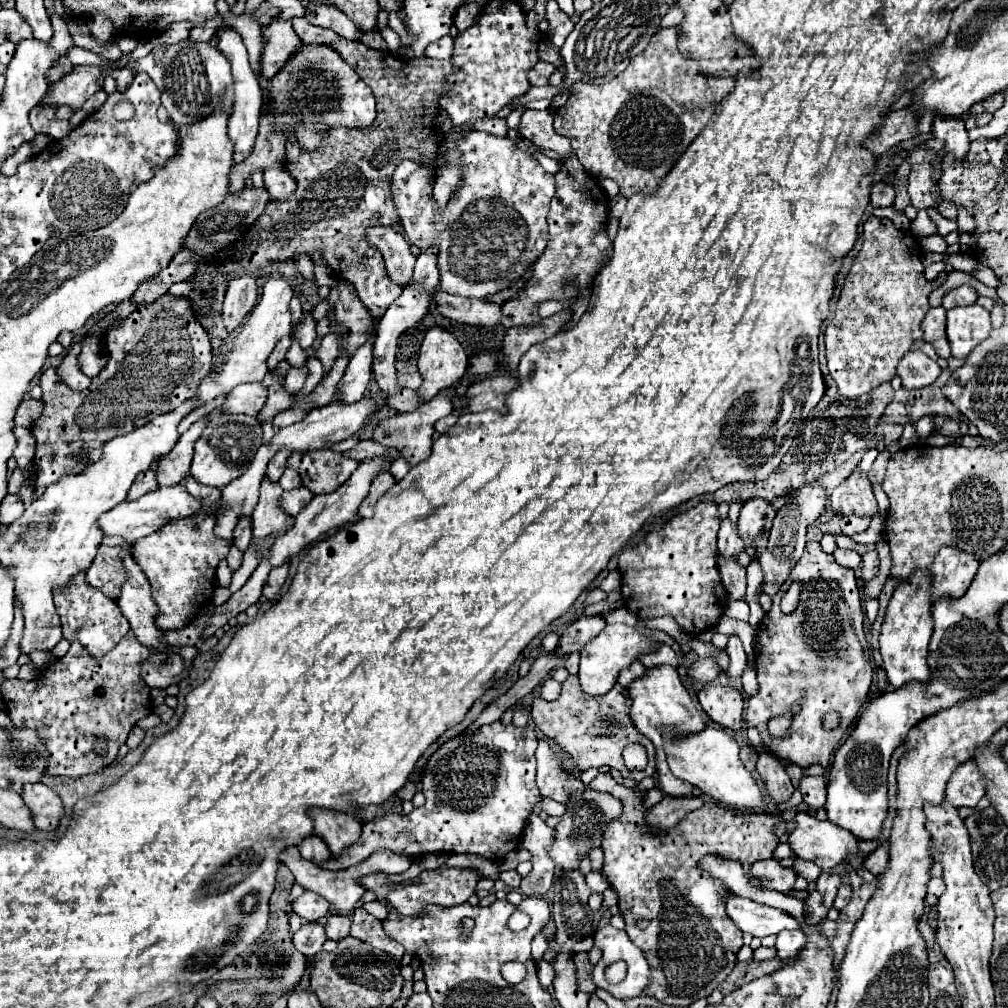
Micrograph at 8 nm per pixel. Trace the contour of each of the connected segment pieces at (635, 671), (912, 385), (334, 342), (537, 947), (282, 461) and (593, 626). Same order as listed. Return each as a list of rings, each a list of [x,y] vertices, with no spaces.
[[[633,662],[631,664],[631,668],[627,668],[627,670],[623,670],[623,674],[619,674],[619,684],[623,684],[623,686],[629,686],[631,682],[635,682],[635,680],[639,680],[643,674],[647,672],[647,668],[641,664],[641,662]]]
[[[909,350],[899,360],[897,374],[901,376],[901,382],[907,390],[915,390],[935,382],[941,374],[941,366],[927,354],[923,354],[923,350]]]
[[[329,332],[329,334],[323,336],[321,348],[317,350],[317,358],[321,360],[321,364],[323,364],[323,368],[325,368],[325,374],[323,374],[321,382],[327,378],[327,374],[329,374],[329,370],[331,370],[335,358],[337,358],[337,354],[339,354],[339,344],[341,344],[341,336],[339,336],[339,334]]]
[[[539,932],[535,938],[533,938],[533,962],[539,964],[543,960],[543,954],[549,946],[549,936],[545,936],[543,932]]]
[[[279,450],[271,460],[269,460],[269,466],[267,466],[267,478],[271,482],[277,482],[285,470],[285,464],[287,464],[287,456],[291,456],[289,450]]]
[[[581,616],[579,620],[575,620],[561,636],[561,642],[559,642],[559,648],[561,652],[565,654],[571,654],[571,652],[577,652],[581,650],[589,640],[593,640],[601,630],[605,628],[605,620],[603,616]]]

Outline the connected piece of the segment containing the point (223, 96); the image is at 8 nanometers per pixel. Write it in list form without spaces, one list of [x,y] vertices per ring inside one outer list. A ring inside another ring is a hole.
[[[177,42],[167,46],[165,58],[161,64],[153,62],[153,54],[147,54],[141,60],[131,60],[125,68],[113,68],[105,76],[113,76],[117,82],[117,90],[125,90],[131,82],[131,70],[145,70],[151,74],[153,82],[161,90],[161,104],[167,108],[169,118],[181,126],[181,124],[195,124],[207,118],[209,114],[221,110],[225,114],[231,114],[233,106],[233,76],[231,66],[223,54],[219,54],[217,48],[209,44],[193,44],[193,42]]]

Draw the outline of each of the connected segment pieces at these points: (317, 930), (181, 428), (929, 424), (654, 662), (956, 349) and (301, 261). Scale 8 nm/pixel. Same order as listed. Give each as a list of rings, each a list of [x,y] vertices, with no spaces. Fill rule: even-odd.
[[[305,922],[295,934],[293,934],[293,944],[295,948],[305,954],[307,958],[313,958],[315,954],[321,952],[321,946],[325,944],[325,928],[319,922]]]
[[[223,394],[223,396],[218,396],[213,402],[200,406],[199,408],[195,409],[191,414],[187,415],[179,424],[178,426],[178,434],[179,437],[189,429],[189,427],[196,422],[199,418],[204,415],[211,413],[215,408],[221,405],[221,402],[225,399],[227,394]]]
[[[929,416],[929,418],[921,418],[917,424],[915,424],[915,430],[917,430],[917,436],[919,436],[919,440],[921,442],[925,442],[931,434],[933,434],[933,418]]]
[[[663,644],[659,646],[653,654],[647,654],[641,658],[641,662],[647,666],[647,668],[655,668],[655,666],[661,666],[661,664],[667,664],[667,666],[673,666],[677,668],[679,666],[679,660],[677,660],[677,654],[673,652],[671,646]]]
[[[979,304],[965,308],[951,308],[947,312],[947,340],[955,358],[967,358],[967,354],[983,342],[991,332],[989,312]]]
[[[295,258],[295,262],[293,262],[295,266],[297,266],[297,270],[303,274],[303,278],[307,278],[307,280],[313,280],[313,262],[309,260],[309,258]]]

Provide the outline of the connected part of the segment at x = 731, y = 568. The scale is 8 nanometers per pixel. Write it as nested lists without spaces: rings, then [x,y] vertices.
[[[719,558],[719,574],[729,600],[745,600],[745,588],[747,588],[745,568],[741,568],[737,560]]]

